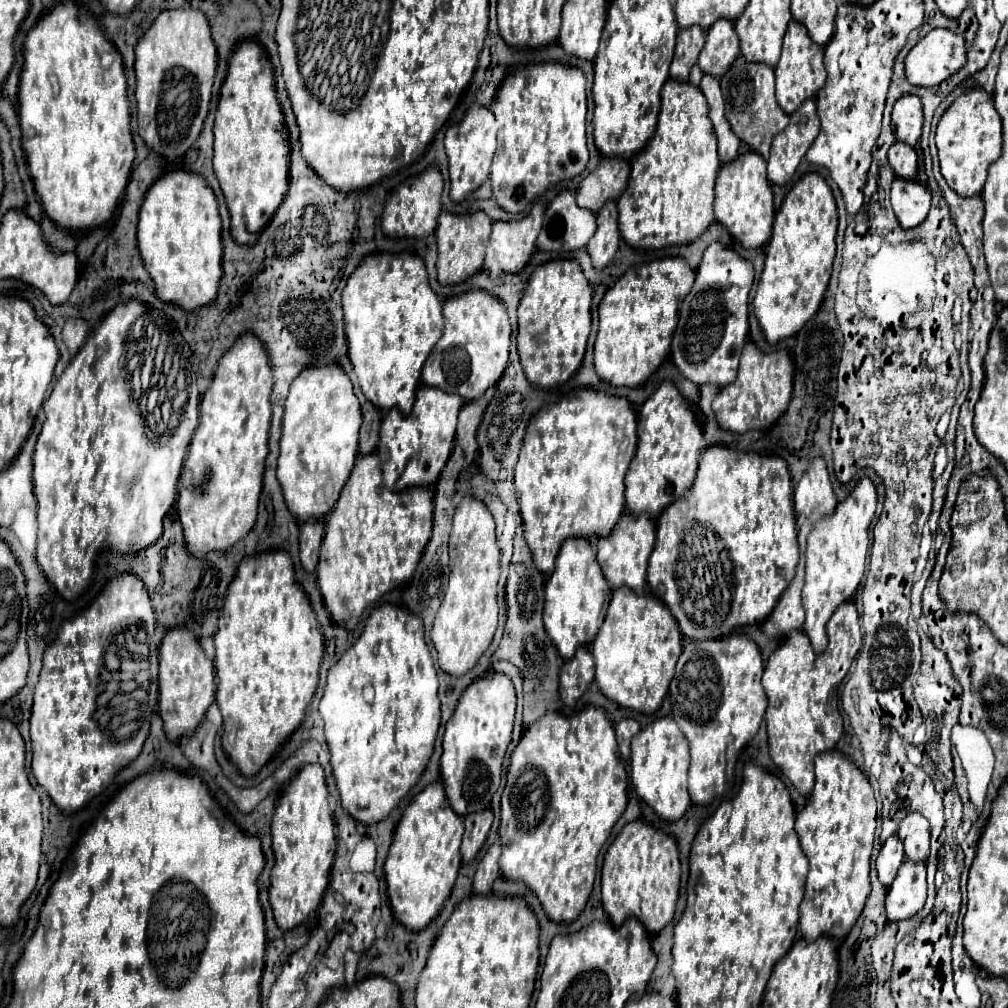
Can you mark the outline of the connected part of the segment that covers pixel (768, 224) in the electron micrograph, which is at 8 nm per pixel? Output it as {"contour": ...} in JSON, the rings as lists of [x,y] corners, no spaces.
{"contour":[[[746,150],[738,154],[732,162],[722,164],[716,176],[714,216],[746,248],[760,248],[770,240],[774,222],[774,202],[772,188],[766,178],[766,160],[760,154],[756,154],[754,150]]]}

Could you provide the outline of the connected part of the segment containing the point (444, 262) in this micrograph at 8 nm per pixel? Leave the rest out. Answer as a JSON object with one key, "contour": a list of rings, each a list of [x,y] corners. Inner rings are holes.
{"contour":[[[482,210],[464,214],[464,216],[450,214],[450,212],[440,214],[438,228],[434,234],[436,234],[436,244],[438,244],[438,280],[442,284],[462,282],[482,268],[490,230],[492,230],[492,220]]]}

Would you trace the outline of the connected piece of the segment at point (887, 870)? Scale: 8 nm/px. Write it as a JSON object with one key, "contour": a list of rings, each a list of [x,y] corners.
{"contour":[[[892,836],[884,842],[878,858],[876,858],[876,870],[878,870],[878,880],[882,886],[890,886],[898,874],[900,862],[904,862],[904,850],[902,850],[902,842]]]}

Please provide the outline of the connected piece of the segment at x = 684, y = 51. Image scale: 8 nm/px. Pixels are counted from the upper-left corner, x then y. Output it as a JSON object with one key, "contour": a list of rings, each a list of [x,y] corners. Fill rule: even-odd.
{"contour":[[[700,26],[682,28],[678,32],[676,52],[674,52],[674,58],[670,64],[670,78],[686,82],[690,68],[696,64],[702,46],[704,46],[704,30]]]}

